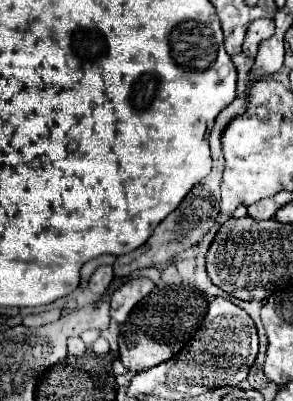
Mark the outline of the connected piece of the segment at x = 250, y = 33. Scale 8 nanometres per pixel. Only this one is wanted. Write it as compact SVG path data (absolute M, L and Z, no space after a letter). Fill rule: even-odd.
M254 19L254 23L250 23L250 27L246 31L242 51L254 59L260 41L268 39L270 35L274 35L274 21L272 19Z

